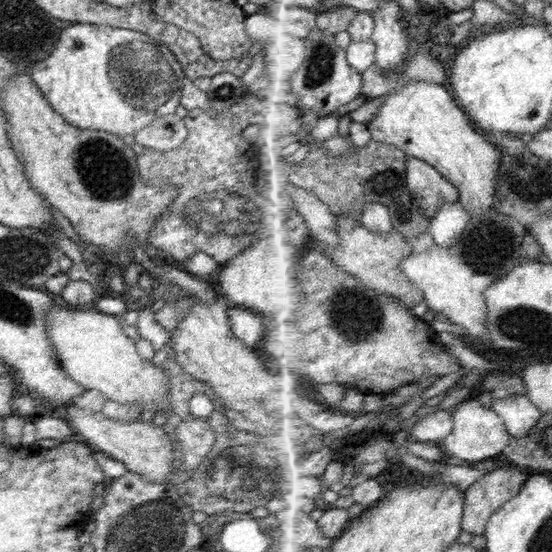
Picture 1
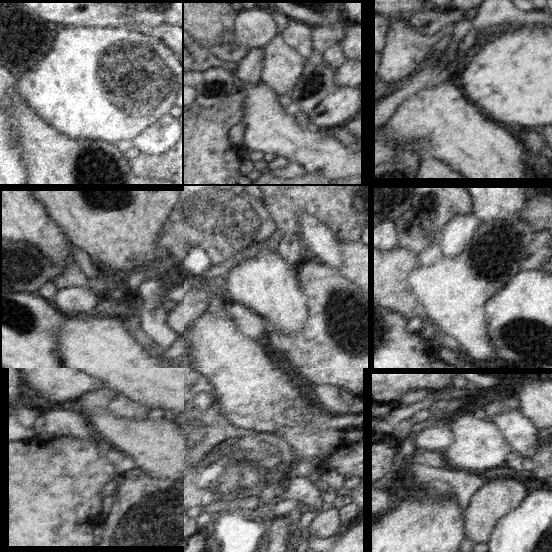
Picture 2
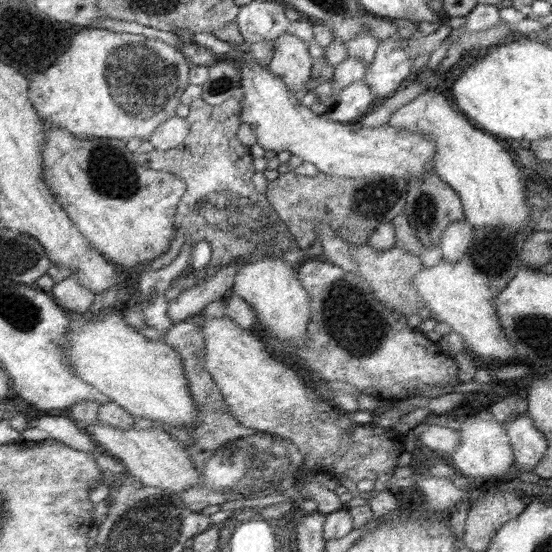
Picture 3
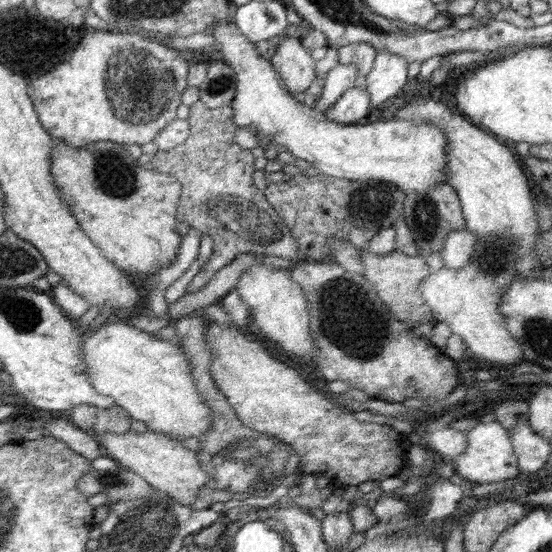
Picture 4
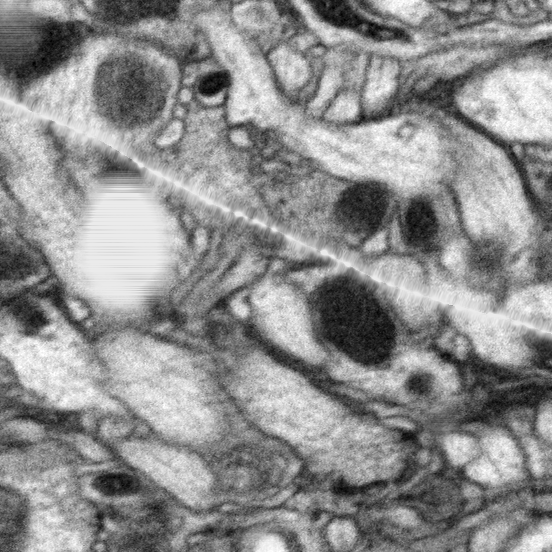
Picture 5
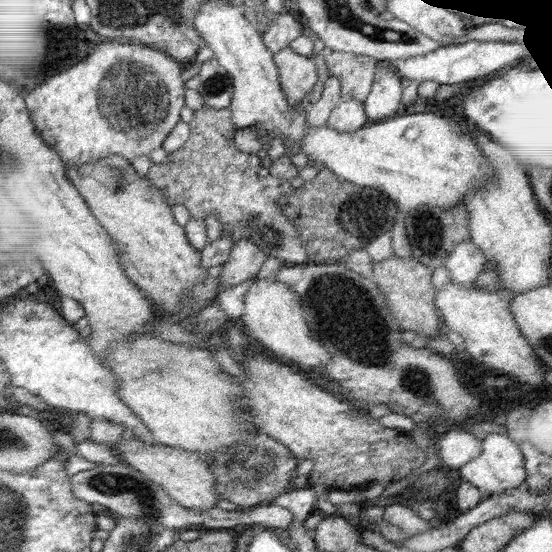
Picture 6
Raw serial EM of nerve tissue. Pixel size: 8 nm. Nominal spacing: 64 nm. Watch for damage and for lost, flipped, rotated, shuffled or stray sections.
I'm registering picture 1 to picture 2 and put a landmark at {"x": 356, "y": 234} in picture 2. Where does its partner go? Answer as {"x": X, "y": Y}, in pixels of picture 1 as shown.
{"x": 360, "y": 222}

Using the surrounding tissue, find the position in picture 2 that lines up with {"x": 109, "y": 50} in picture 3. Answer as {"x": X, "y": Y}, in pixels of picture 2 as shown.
{"x": 102, "y": 51}

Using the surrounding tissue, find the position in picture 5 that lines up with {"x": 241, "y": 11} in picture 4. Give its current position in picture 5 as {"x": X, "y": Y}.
{"x": 236, "y": 9}

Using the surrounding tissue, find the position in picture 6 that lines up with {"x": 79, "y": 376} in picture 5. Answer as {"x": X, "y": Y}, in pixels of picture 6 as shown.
{"x": 74, "y": 374}

